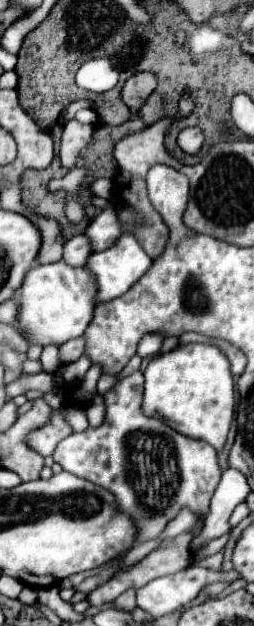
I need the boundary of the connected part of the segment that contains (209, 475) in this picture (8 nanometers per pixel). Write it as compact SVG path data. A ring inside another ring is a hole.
M141 372L123 378L103 398L107 406L105 422L99 428L75 432L59 442L53 460L59 462L63 470L111 490L119 510L127 512L139 528L137 544L157 538L165 524L185 506L191 508L193 514L203 512L205 516L211 492L215 492L221 476L215 450L203 444L203 440L191 440L165 428L163 420L143 416Z

